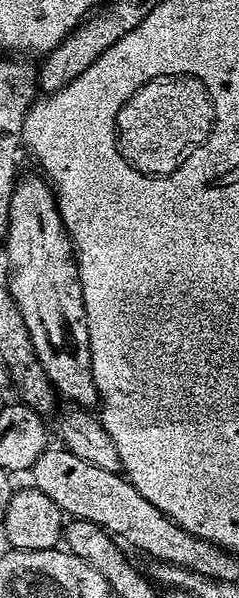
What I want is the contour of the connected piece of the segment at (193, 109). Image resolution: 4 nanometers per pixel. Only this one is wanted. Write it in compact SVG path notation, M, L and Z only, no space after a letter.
M171 74L142 84L142 88L138 88L138 92L134 92L130 100L126 100L116 117L116 141L120 143L120 154L136 170L157 176L172 174L184 163L189 150L198 148L207 140L214 123L216 109L204 81L191 74Z

